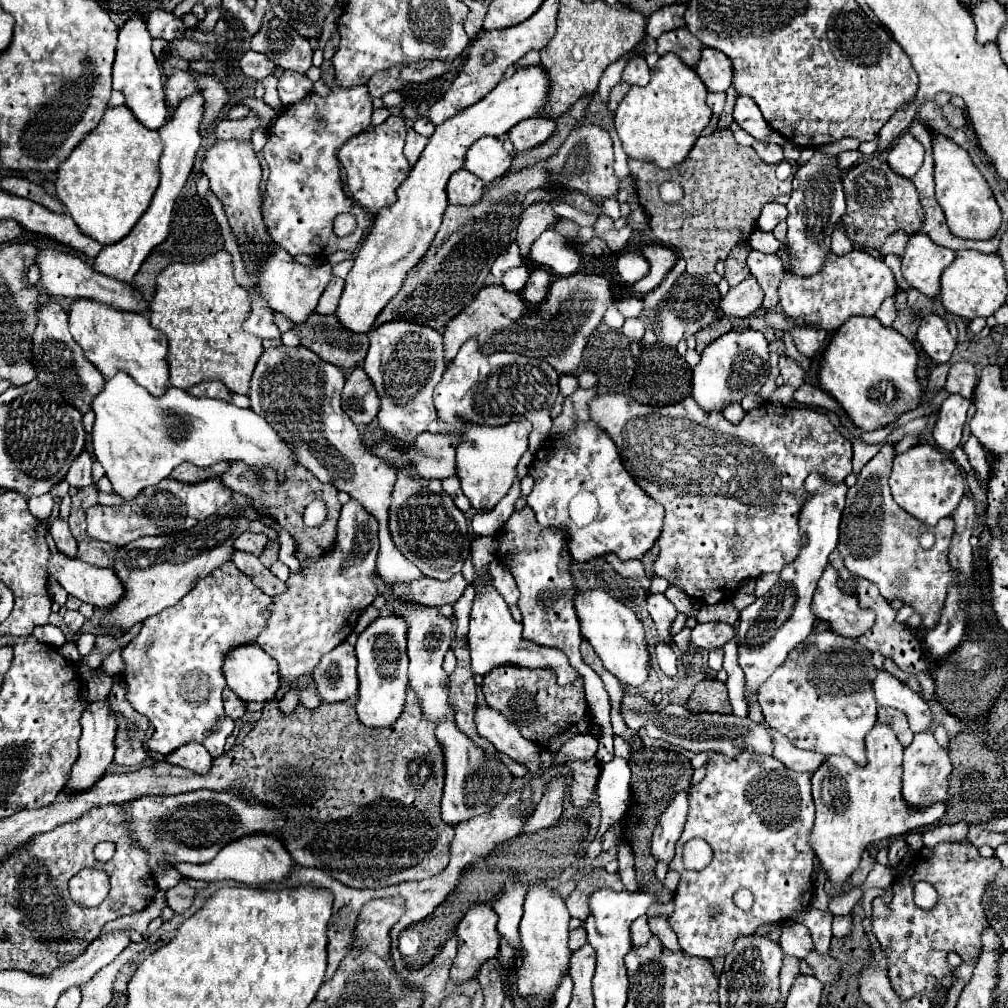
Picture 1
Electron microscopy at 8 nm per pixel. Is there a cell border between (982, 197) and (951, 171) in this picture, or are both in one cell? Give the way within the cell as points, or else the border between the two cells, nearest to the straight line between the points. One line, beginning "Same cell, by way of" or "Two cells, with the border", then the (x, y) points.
Same cell, by way of (974, 192)

